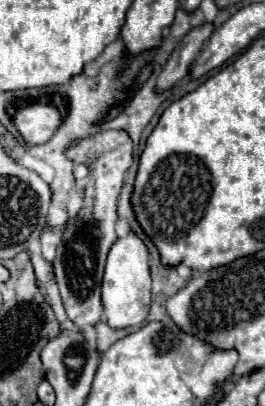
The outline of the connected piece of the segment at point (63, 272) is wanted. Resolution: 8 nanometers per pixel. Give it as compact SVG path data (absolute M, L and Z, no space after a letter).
M124 130L96 132L96 134L80 140L80 142L76 142L72 148L68 148L66 156L72 162L88 166L88 178L86 178L88 182L86 182L86 188L84 188L84 208L72 220L68 220L62 242L58 244L56 260L54 260L54 272L56 272L56 278L58 278L60 296L62 296L66 314L78 328L82 328L84 324L96 324L102 318L102 312L104 312L104 306L102 306L102 300L100 300L100 284L102 284L102 274L104 274L108 250L118 238L116 236L116 220L118 220L116 202L118 202L122 184L124 184L124 174L132 166L132 138Z

